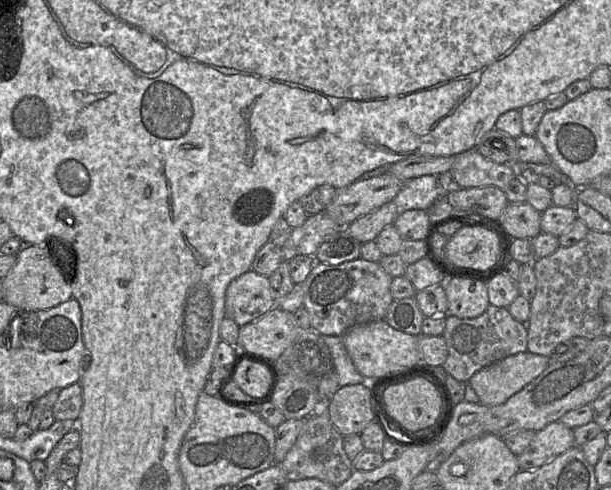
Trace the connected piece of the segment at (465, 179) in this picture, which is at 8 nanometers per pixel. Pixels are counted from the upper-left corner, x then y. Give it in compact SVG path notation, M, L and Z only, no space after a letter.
M470 149L454 156L450 174L454 187L496 186L504 189L518 176L518 171L512 164L496 163L482 156L476 149Z

